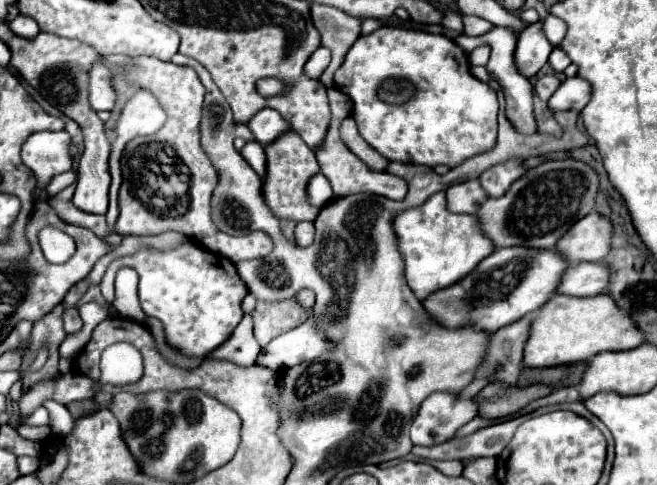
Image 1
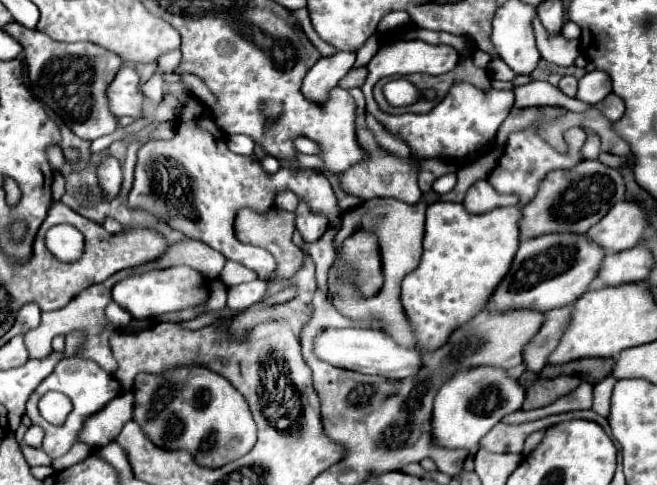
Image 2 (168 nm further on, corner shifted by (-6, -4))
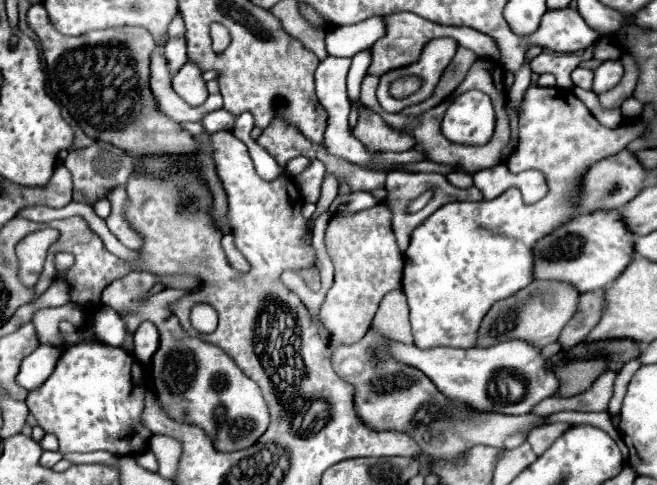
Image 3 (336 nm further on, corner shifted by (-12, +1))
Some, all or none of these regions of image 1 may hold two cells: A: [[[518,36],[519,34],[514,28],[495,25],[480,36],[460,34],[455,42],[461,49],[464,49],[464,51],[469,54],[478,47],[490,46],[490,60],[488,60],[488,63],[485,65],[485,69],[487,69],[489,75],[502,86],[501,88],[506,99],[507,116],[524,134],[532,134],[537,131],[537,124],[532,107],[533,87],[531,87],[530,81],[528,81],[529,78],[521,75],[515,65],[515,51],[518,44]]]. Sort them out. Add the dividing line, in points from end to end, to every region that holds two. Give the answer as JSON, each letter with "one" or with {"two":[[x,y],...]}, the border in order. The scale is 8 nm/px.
{"A":"one"}

